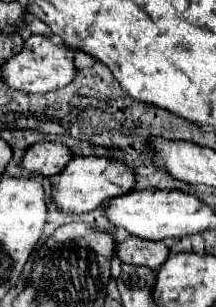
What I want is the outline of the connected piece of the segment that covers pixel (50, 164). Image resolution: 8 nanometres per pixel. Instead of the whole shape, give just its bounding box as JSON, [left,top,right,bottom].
[21,142,71,178]

